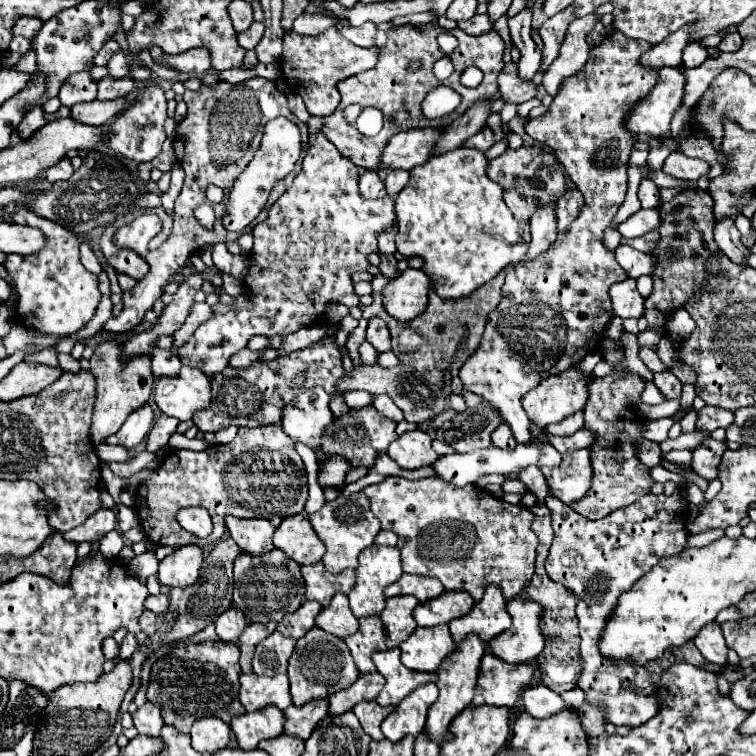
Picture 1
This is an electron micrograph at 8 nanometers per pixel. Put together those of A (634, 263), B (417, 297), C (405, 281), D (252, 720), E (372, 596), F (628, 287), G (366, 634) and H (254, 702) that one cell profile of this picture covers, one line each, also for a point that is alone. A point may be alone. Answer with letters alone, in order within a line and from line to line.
A
B C
D
E
F
G
H

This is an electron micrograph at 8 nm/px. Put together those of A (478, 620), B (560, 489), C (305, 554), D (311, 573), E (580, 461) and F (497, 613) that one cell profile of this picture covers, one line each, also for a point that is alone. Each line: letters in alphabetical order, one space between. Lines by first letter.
A F
B E
C
D

